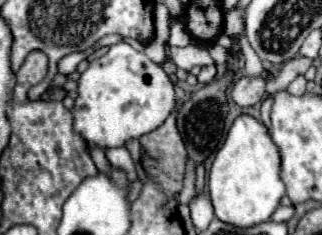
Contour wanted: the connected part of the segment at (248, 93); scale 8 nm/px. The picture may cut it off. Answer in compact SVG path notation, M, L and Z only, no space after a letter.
M243 76L233 84L233 100L239 106L253 106L263 100L267 80L263 76Z

